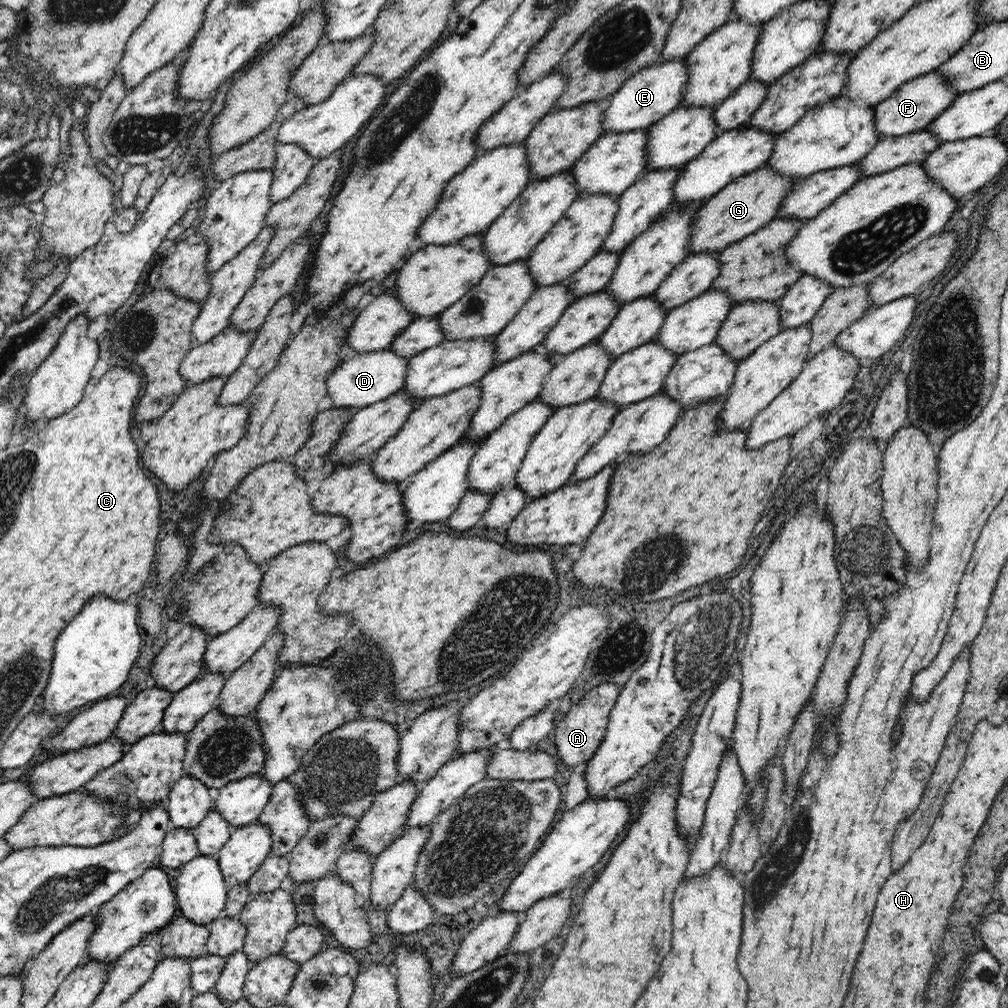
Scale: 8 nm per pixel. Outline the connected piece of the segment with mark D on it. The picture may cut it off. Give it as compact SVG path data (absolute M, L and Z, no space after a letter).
M392 346L382 350L357 353L352 360L344 361L335 374L328 378L329 398L326 404L356 409L376 404L404 388L408 379L409 367L410 359L396 353Z

